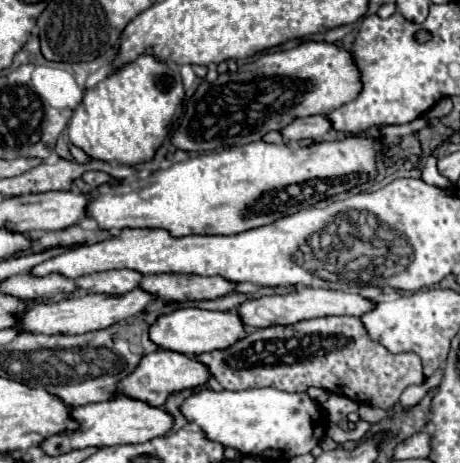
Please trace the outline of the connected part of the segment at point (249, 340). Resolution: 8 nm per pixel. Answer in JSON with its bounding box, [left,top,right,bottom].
[193,316,425,410]

